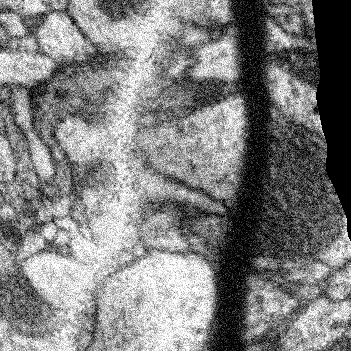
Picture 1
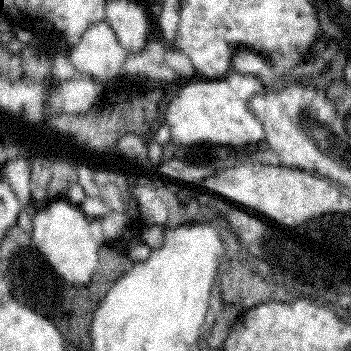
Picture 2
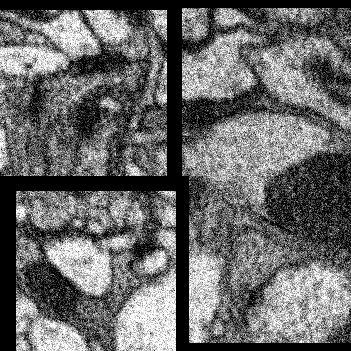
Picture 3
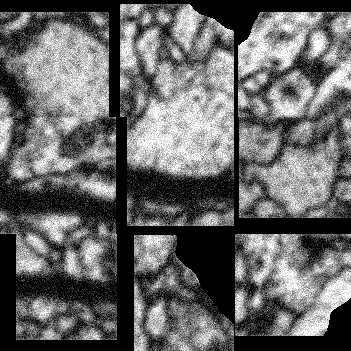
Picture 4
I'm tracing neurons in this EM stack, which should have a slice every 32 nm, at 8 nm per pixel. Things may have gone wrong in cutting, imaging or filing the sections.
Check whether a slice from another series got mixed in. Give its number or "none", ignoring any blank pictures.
4

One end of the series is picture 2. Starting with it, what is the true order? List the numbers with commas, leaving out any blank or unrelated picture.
2, 3, 1

